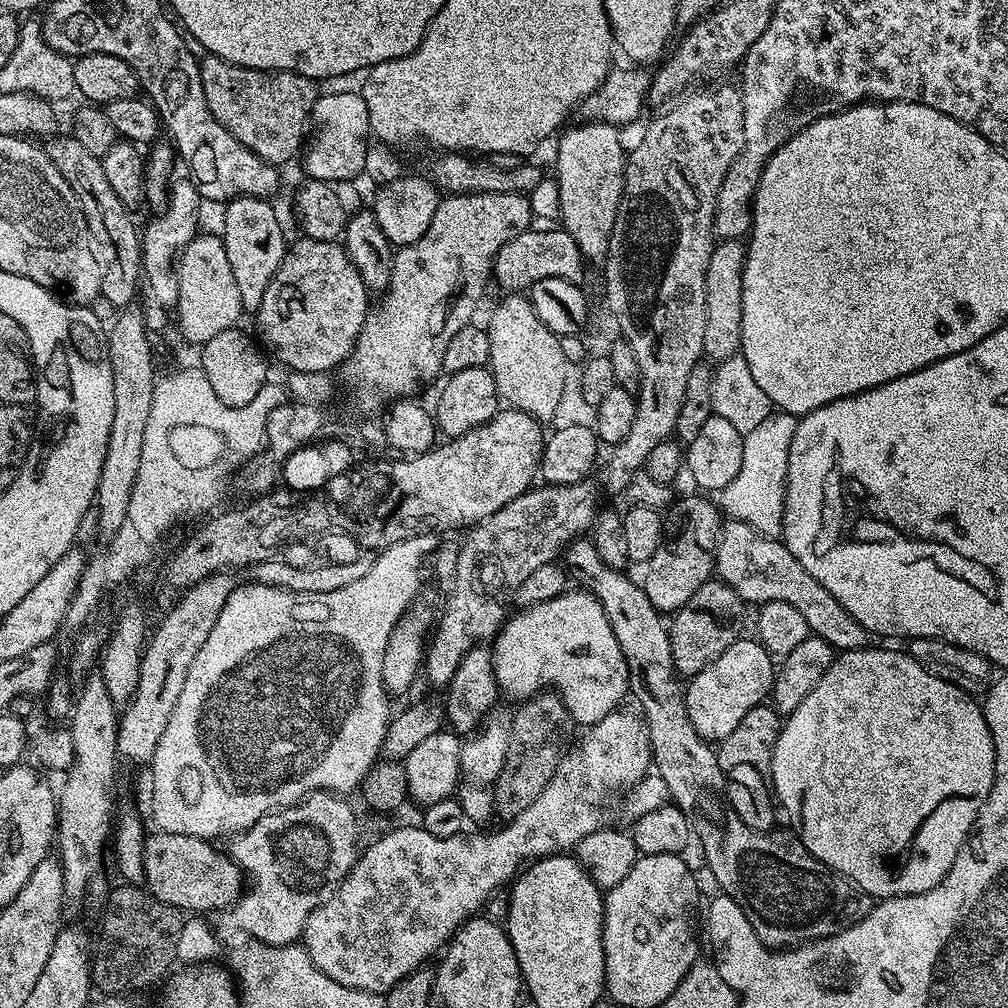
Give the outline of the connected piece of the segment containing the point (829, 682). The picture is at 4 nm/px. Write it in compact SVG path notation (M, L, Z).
M869 646L840 652L826 674L818 678L818 686L814 686L798 710L783 721L780 737L774 746L770 784L779 807L788 811L791 827L814 858L873 898L887 898L922 894L942 882L994 786L995 765L992 731L990 726L986 726L984 709L973 693L963 692L957 684L942 682L942 678L934 678L934 674L927 672L907 651L895 652L892 648Z

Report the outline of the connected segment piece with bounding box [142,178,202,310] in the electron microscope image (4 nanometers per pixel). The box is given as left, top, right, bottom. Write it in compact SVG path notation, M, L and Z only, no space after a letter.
M177 179L171 185L167 205L159 214L156 214L152 221L142 232L142 276L152 287L152 292L156 295L156 300L160 304L165 304L168 310L175 309L178 302L178 270L177 263L184 247L198 234L196 228L200 224L200 191L196 189L195 183L191 179Z

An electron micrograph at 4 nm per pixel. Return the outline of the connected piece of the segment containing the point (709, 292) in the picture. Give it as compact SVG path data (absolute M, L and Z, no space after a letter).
M743 239L720 240L710 254L710 262L706 266L706 334L704 335L704 356L709 361L721 362L740 351L742 338L742 274L746 244Z

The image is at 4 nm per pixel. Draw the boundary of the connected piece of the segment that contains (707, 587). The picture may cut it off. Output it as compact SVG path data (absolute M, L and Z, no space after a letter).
M719 578L708 580L679 610L668 624L670 650L677 673L681 677L696 676L713 664L735 640L741 639L746 602L736 591Z

